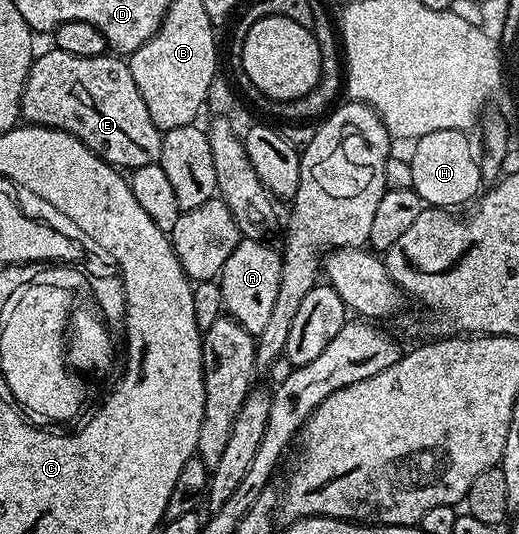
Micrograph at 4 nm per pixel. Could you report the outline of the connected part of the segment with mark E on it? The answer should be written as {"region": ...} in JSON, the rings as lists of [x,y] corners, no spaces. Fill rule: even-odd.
{"region":[[[50,48],[46,54],[38,53],[33,59],[33,66],[29,69],[21,93],[21,118],[35,126],[50,126],[74,134],[104,162],[132,172],[140,166],[146,166],[160,159],[163,132],[151,120],[151,112],[147,112],[147,104],[143,104],[143,96],[139,96],[139,88],[135,88],[135,79],[131,77],[128,61],[121,56],[109,57],[108,53],[94,58],[71,56],[71,52],[63,52],[56,48]]]}

